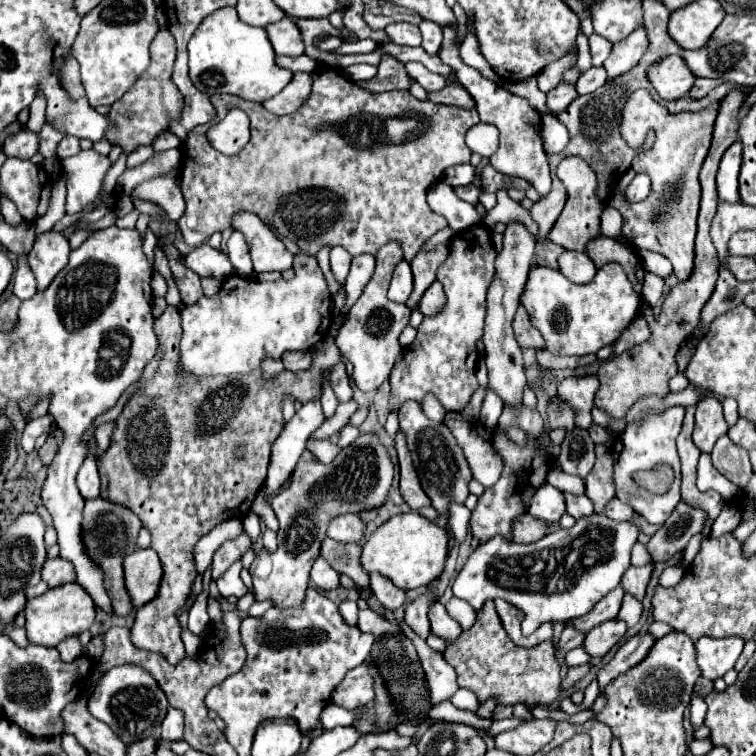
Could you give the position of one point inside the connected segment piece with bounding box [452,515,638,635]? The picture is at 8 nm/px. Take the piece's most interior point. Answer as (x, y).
(560, 577)

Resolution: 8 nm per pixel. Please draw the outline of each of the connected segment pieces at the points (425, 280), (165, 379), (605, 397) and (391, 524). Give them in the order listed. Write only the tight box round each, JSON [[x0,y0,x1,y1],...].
[[408,245,448,307],[98,309,342,663],[596,89,746,417],[362,513,448,589]]

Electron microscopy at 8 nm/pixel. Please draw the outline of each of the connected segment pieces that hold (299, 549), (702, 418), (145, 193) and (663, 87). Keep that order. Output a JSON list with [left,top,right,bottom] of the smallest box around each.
[[250,435,392,607],[694,397,728,453],[132,171,184,221],[648,55,696,99]]

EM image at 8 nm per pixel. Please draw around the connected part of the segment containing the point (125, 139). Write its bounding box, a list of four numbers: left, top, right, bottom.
[104,29,184,155]

